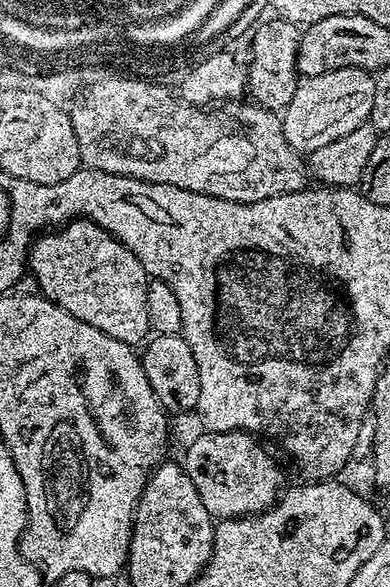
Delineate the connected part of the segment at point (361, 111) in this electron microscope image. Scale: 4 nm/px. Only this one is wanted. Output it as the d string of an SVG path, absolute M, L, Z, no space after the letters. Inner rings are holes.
M341 68L312 77L302 88L293 93L293 125L287 128L290 145L302 144L305 150L327 146L343 134L351 134L366 123L373 101L373 76L361 68Z

